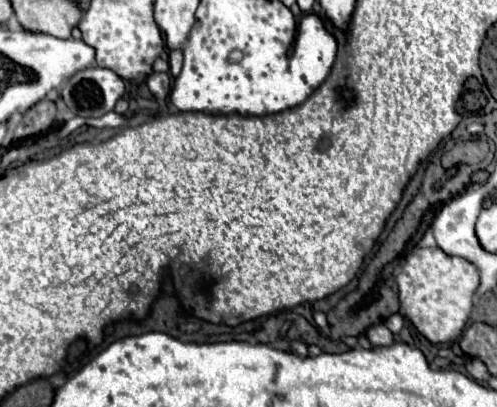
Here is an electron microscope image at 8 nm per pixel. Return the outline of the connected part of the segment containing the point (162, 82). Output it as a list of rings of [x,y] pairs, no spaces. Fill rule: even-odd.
[[[149,74],[145,78],[145,84],[157,100],[165,100],[171,90],[171,76],[169,74]]]

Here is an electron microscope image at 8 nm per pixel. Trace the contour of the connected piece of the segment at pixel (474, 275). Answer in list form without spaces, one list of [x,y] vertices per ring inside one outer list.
[[[415,248],[413,254],[407,256],[405,266],[397,276],[397,286],[399,286],[401,310],[413,322],[417,332],[433,344],[443,344],[443,342],[455,340],[461,334],[463,326],[467,324],[473,308],[473,296],[475,296],[475,290],[479,288],[479,272],[473,262],[461,256],[449,256],[441,248]]]

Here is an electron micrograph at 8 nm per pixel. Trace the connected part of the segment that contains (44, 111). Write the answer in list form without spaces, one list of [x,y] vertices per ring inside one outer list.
[[[45,98],[41,102],[37,102],[15,124],[13,138],[23,140],[23,138],[29,138],[29,136],[37,136],[37,134],[47,132],[51,128],[53,120],[55,120],[55,112],[57,112],[57,104],[53,100]]]

